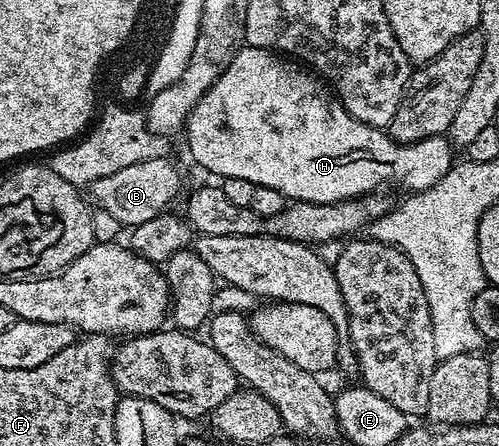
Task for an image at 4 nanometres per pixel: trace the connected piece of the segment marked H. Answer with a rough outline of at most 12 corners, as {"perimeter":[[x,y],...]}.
{"perimeter":[[240,48],[187,119],[218,178],[291,202],[424,192],[446,135],[398,144],[314,71]]}

